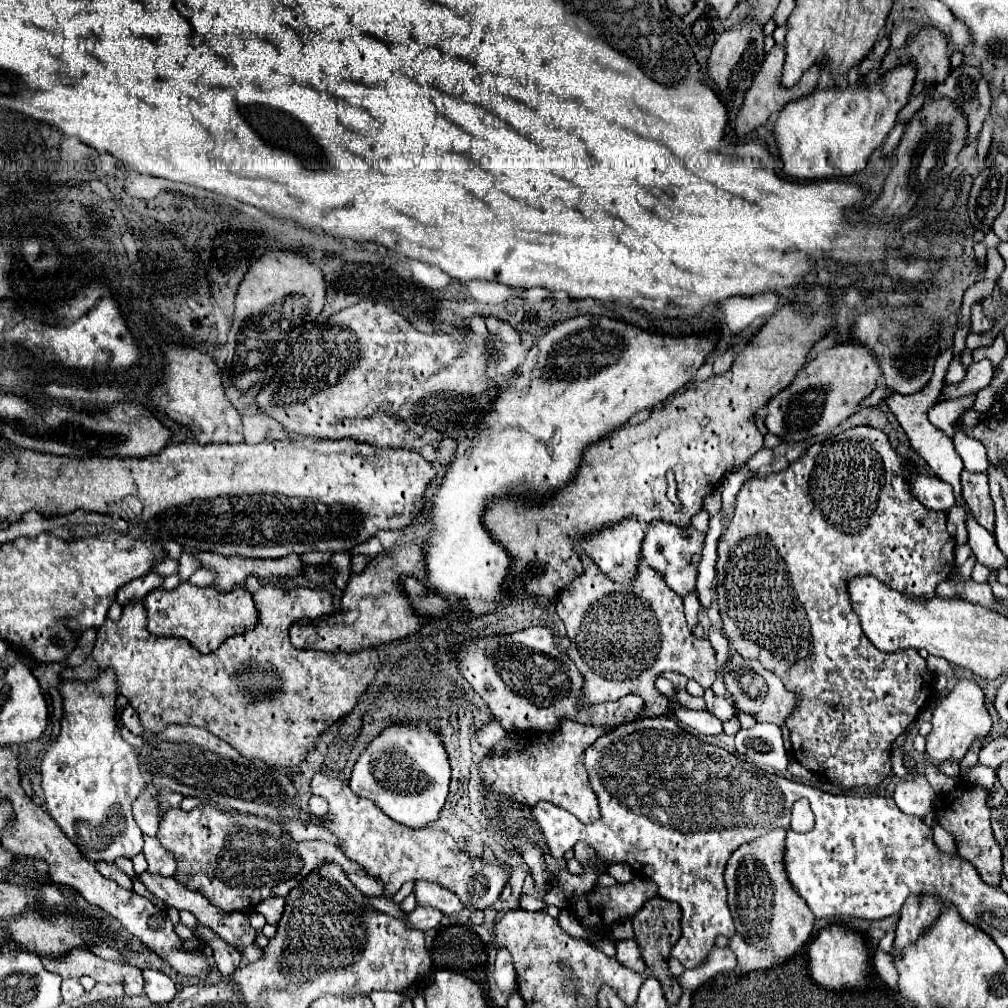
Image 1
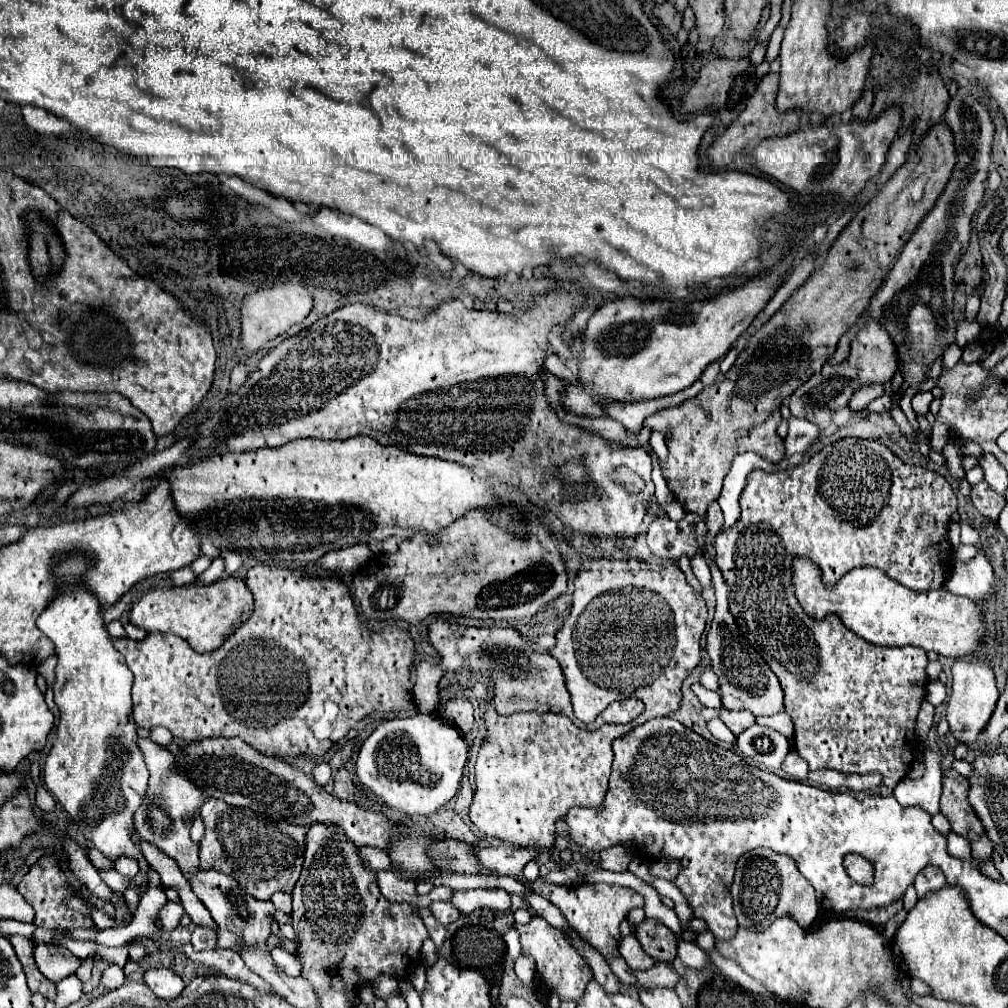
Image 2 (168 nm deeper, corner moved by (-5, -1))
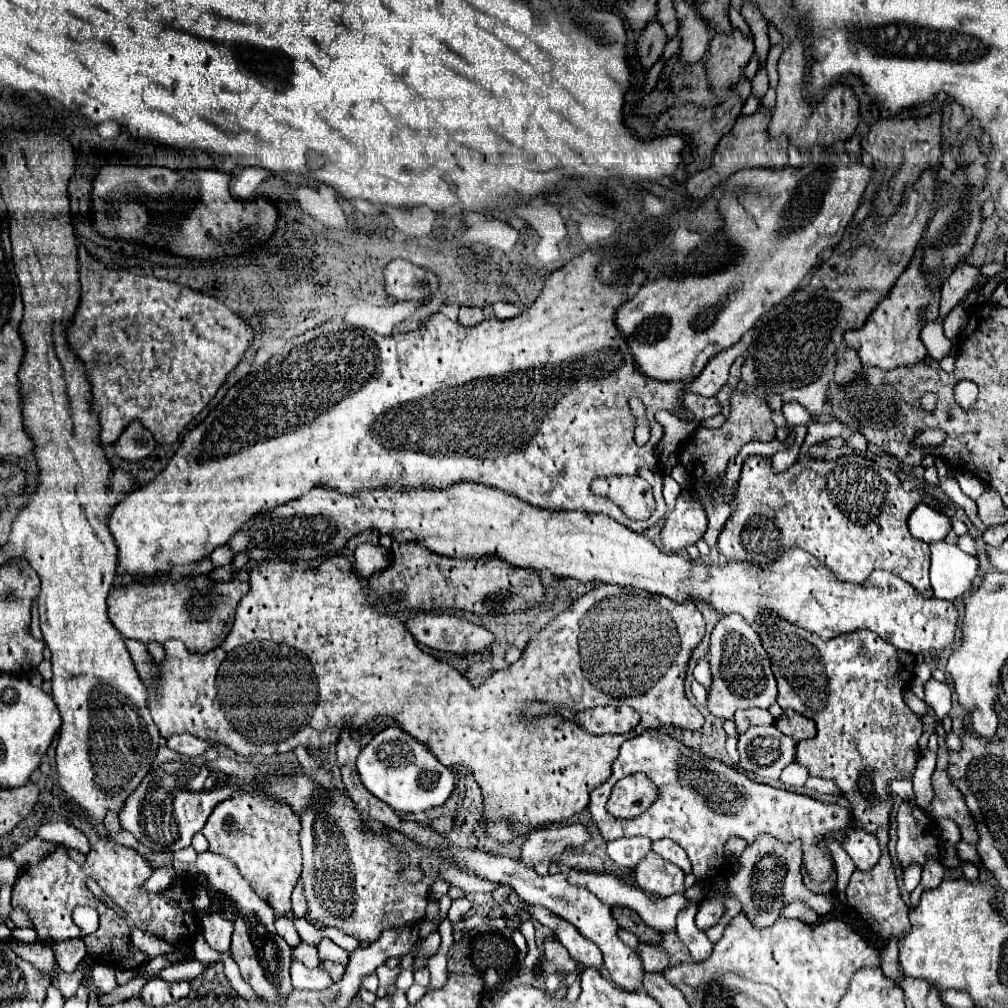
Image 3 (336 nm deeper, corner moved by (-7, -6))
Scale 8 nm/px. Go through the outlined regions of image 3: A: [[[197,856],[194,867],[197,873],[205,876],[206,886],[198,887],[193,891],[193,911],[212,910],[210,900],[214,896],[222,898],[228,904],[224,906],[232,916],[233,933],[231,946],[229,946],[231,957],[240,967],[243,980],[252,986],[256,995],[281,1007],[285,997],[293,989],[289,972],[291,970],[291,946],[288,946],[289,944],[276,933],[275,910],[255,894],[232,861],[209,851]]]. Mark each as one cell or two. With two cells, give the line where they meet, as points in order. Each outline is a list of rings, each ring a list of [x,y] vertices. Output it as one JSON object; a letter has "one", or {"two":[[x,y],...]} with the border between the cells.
{"A":"one"}

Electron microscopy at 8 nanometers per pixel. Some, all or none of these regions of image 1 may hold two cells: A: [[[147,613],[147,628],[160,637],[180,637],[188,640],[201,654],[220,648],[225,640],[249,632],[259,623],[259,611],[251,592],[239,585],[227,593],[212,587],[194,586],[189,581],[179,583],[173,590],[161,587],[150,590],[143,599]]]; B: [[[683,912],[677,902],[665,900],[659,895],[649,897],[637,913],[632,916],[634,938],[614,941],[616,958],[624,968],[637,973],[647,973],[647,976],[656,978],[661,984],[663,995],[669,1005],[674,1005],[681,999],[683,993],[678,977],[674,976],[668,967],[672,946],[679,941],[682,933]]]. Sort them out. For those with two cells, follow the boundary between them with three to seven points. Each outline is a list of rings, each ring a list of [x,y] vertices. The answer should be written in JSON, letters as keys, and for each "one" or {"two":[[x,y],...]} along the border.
{"A":"one","B":{"two":[[633,938],[637,942],[646,972]]}}

